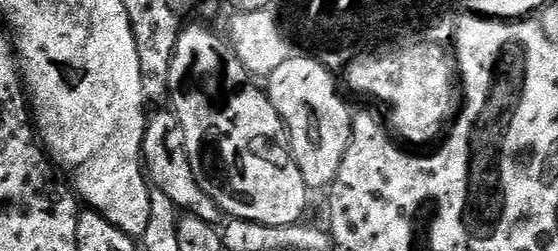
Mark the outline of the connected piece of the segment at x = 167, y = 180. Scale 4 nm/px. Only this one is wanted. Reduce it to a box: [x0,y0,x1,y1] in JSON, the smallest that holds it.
[141,111,221,222]

